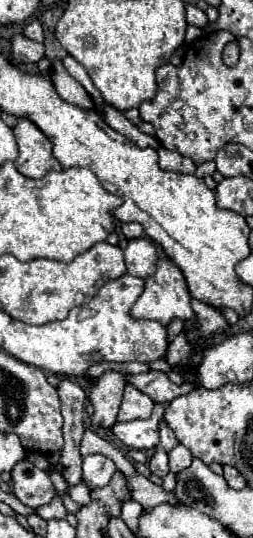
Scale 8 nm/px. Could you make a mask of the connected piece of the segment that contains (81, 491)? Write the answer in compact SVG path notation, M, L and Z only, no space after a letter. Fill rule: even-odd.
M81 482L77 484L77 488L69 488L69 496L77 502L77 504L83 504L87 506L91 502L91 490Z

